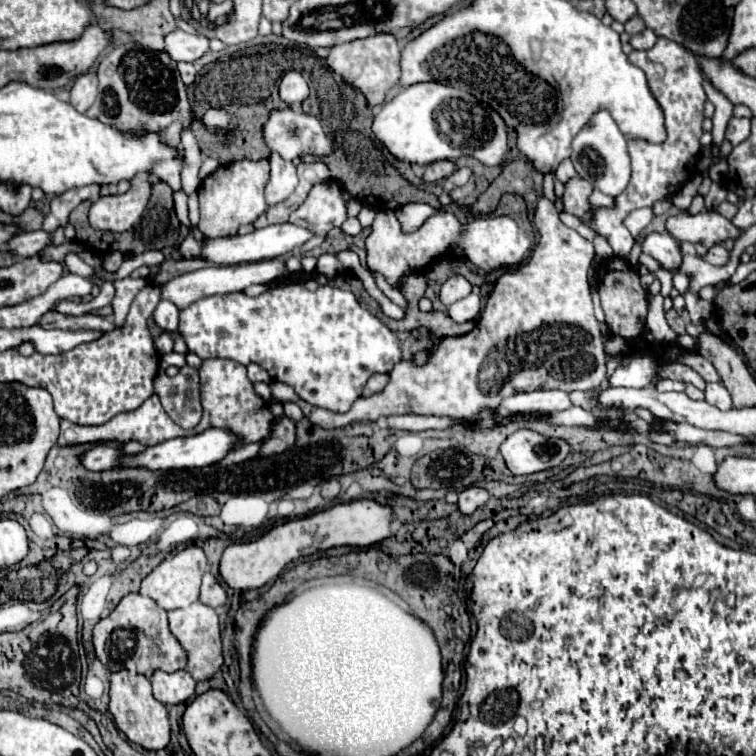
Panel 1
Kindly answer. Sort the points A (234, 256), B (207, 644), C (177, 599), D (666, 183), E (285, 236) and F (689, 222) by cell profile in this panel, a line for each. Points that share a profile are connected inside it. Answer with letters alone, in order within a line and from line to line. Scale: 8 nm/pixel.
A E
B
C
D
F

